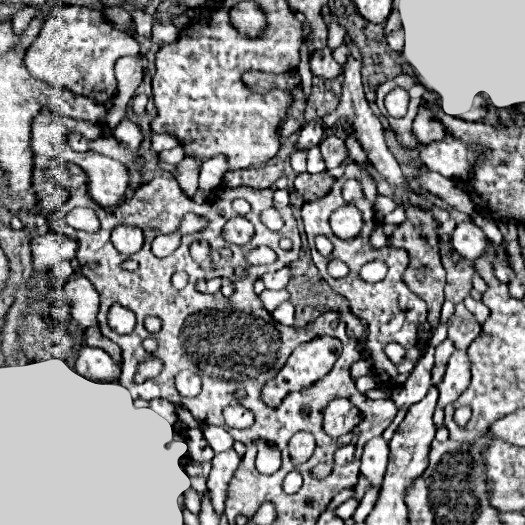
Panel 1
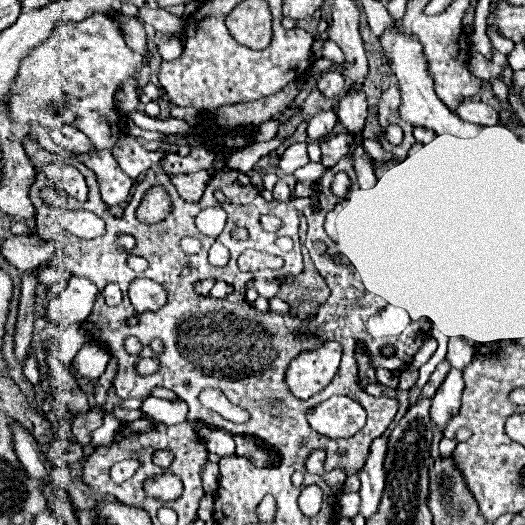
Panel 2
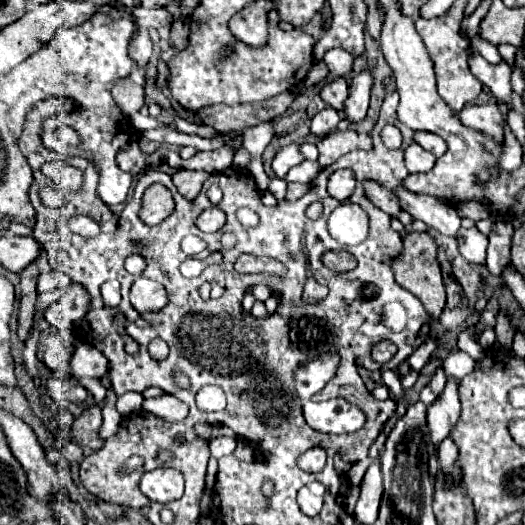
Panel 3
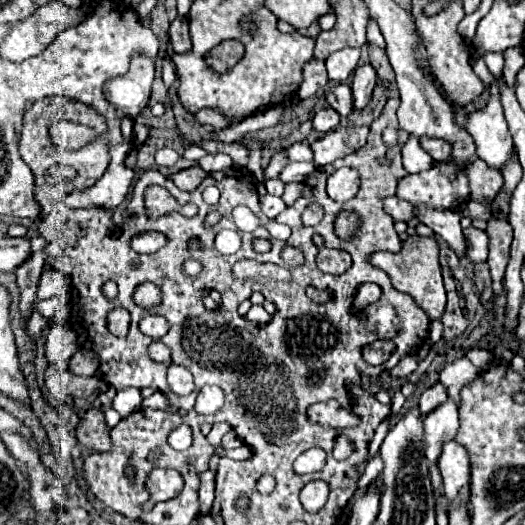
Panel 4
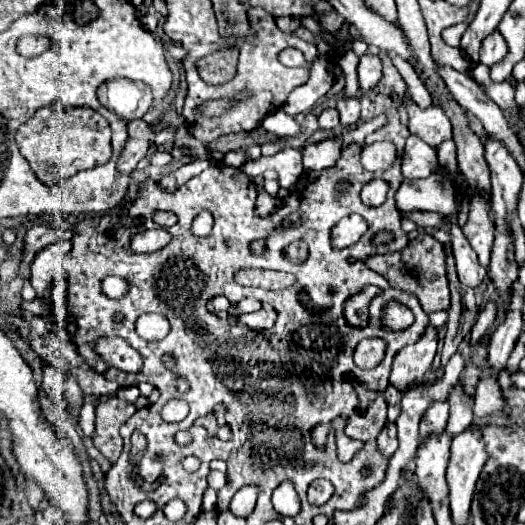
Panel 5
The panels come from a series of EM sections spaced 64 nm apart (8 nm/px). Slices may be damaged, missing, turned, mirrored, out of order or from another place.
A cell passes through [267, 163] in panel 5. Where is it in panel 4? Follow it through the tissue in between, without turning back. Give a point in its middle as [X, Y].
[300, 152]

